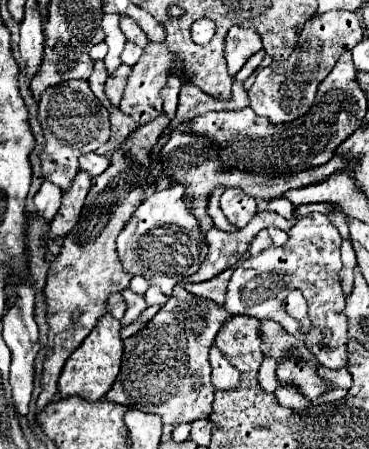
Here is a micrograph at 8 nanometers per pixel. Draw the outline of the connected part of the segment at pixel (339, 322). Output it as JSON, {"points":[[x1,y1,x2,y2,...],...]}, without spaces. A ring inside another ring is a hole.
{"points":[[312,213,306,217,306,221,298,221,290,231,288,231,288,243,284,247,268,247,266,251,262,251,260,255,254,255,254,257,246,257,232,273,230,277,230,283,228,283,228,291,226,291,226,303,224,303,224,309,230,313,230,315,250,315,250,317,258,317,258,319,272,319,276,323,280,323,290,335,300,337,298,333,298,323,294,319,290,319,290,315,286,315,282,311,282,299,288,295,290,289,300,289,306,303,308,303,308,315,312,319,312,331,304,337,304,345,316,355,318,363,324,365,324,367,330,367,330,369,338,369,338,367,344,367,346,365,346,317,342,315,344,311,344,295,342,295,342,289,340,289,340,269,342,269,342,261,340,261,340,243,342,243,342,237,338,233,338,229,334,227,334,223,322,215,322,213],[322,329,328,329,332,333,330,337,330,343,328,347,324,347,320,343,320,331]]}

